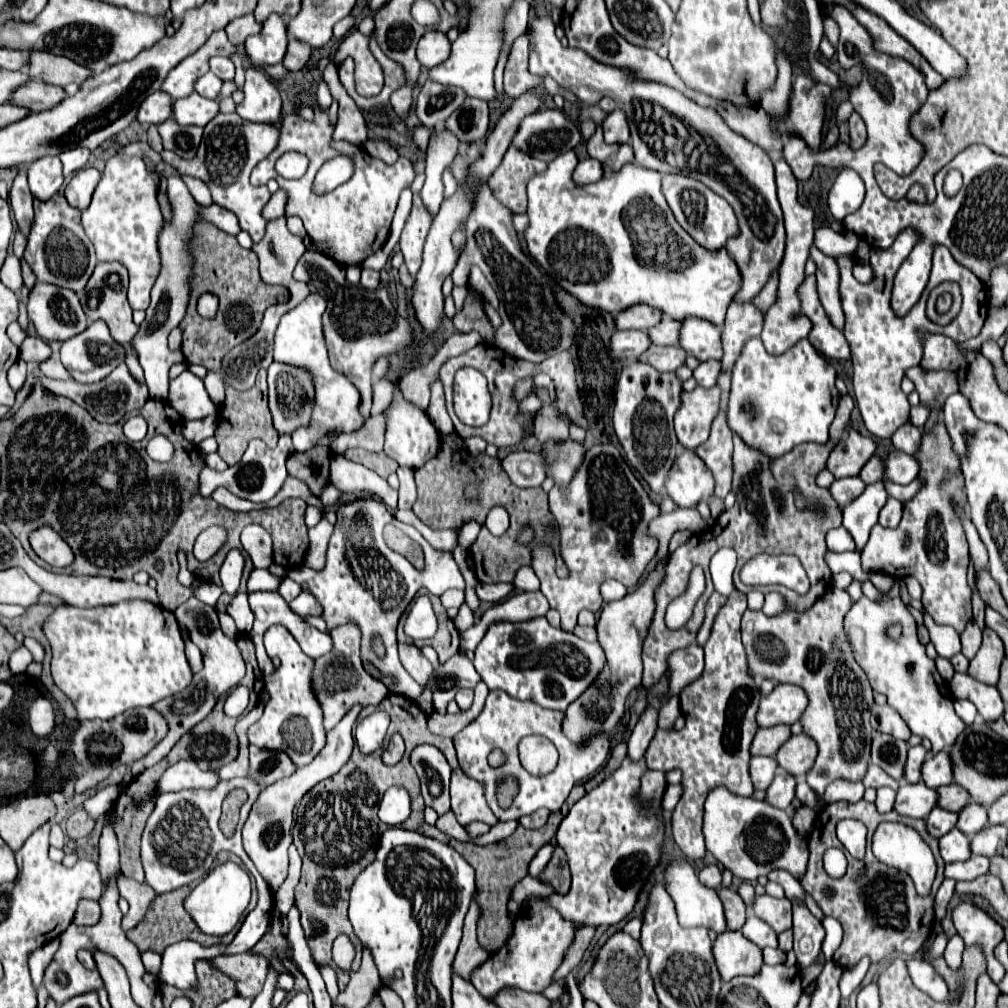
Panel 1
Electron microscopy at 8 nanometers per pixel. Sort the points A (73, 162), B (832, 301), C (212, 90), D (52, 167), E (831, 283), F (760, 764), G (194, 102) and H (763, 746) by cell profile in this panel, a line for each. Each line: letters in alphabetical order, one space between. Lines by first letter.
A
B E
C
D
F
G
H

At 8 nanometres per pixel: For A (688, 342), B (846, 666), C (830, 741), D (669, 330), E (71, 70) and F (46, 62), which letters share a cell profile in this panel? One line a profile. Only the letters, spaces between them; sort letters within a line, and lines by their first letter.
A
B C
D
E F

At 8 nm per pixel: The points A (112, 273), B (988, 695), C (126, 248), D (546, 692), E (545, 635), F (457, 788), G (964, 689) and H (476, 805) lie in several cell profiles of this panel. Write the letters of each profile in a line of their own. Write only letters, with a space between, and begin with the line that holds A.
A
B G
C
D E
F H

